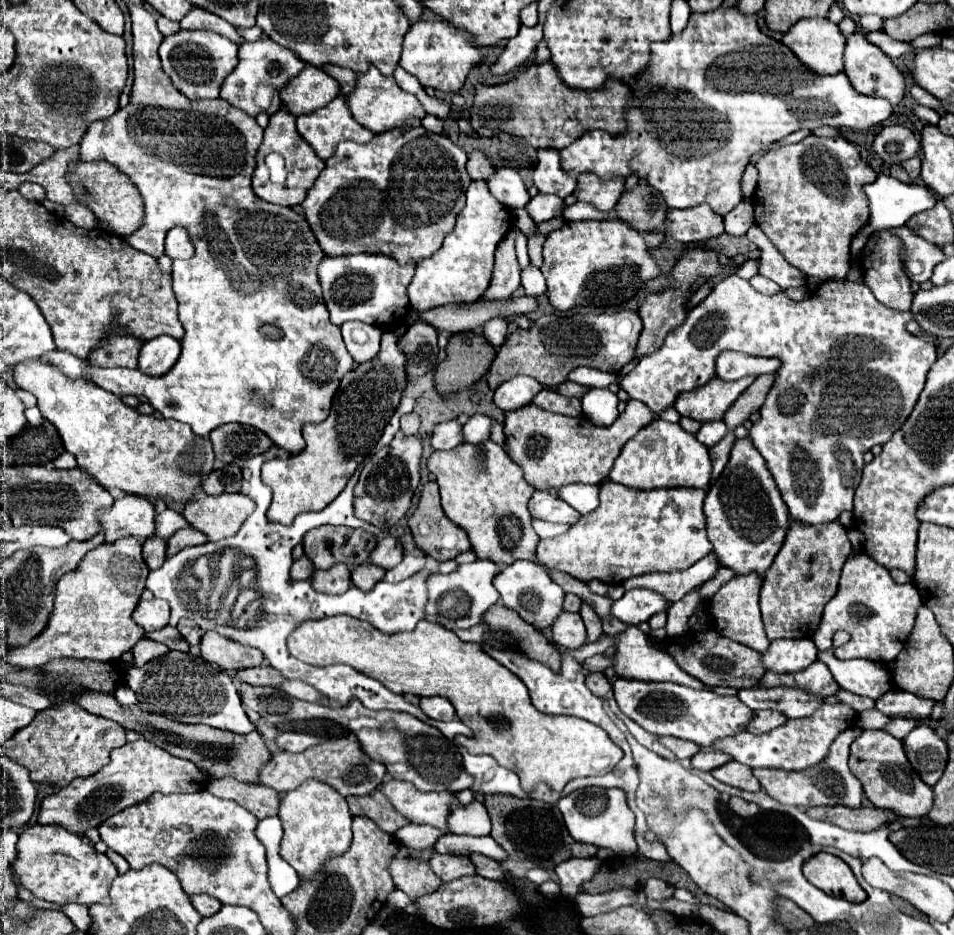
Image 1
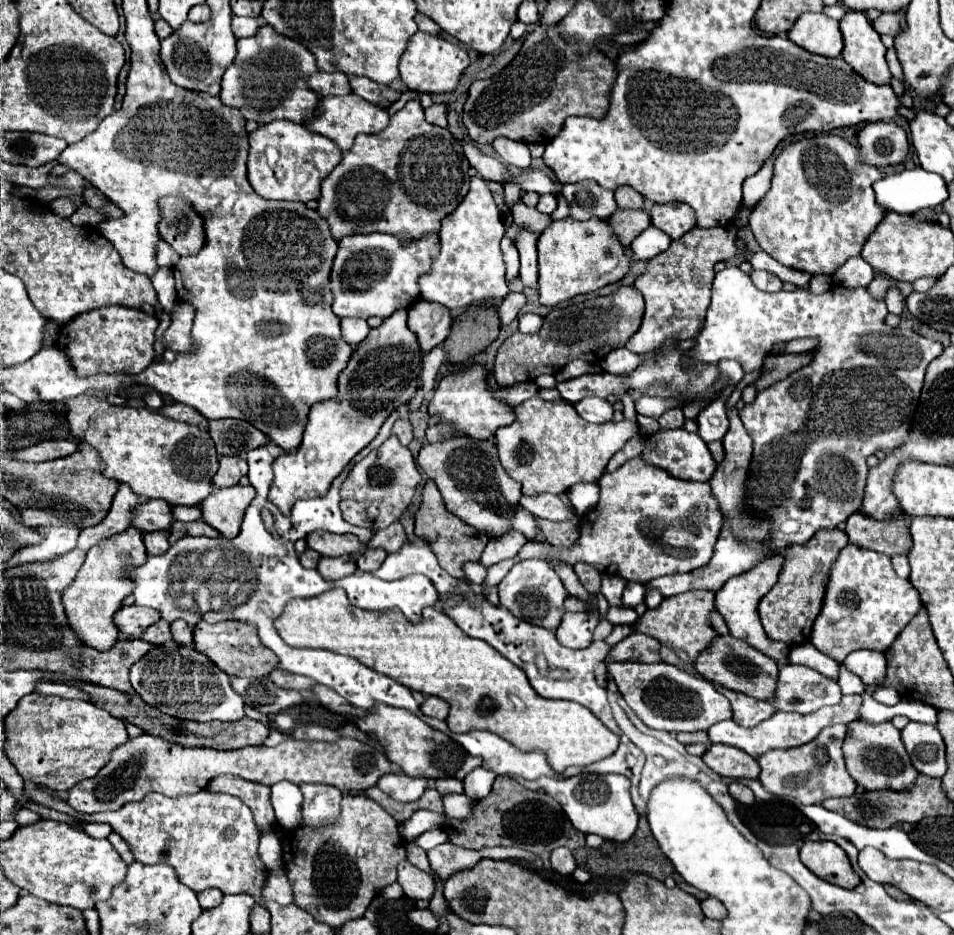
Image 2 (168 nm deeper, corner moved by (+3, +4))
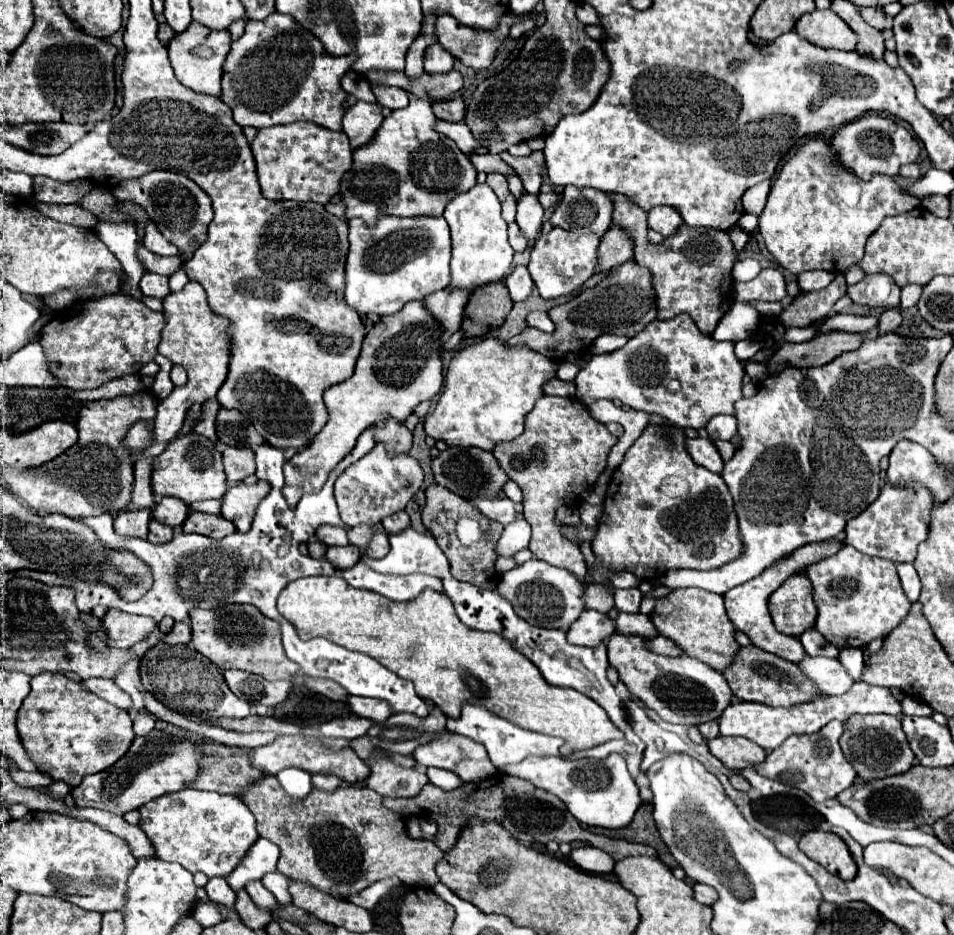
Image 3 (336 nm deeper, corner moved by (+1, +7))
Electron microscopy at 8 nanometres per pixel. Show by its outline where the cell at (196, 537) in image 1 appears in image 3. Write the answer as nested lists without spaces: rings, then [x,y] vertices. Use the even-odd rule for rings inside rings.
[[[190,513],[182,525],[184,533],[200,533],[210,539],[224,539],[236,531],[234,523],[224,519],[222,515],[208,515],[208,513]]]

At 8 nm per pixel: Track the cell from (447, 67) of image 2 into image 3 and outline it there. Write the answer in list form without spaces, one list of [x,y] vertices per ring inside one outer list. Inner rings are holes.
[[[434,43],[424,53],[424,69],[428,73],[446,73],[454,67],[454,57],[442,49],[442,45]]]

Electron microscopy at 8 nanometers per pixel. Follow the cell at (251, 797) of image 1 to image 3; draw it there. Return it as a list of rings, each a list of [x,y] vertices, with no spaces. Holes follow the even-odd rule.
[[[274,775],[258,779],[254,785],[250,785],[242,793],[242,801],[250,807],[258,821],[258,833],[260,837],[276,843],[280,847],[280,859],[278,859],[278,871],[292,877],[308,881],[310,885],[334,895],[346,899],[350,893],[358,893],[364,887],[372,885],[374,881],[386,879],[386,877],[398,877],[406,885],[426,883],[432,887],[438,883],[438,875],[434,871],[436,861],[444,855],[432,841],[426,839],[410,839],[406,831],[404,817],[400,813],[394,813],[382,805],[382,797],[374,793],[368,787],[338,787],[336,791],[320,791],[312,789],[304,799],[292,801],[286,791],[280,787],[278,779]],[[282,829],[288,831],[288,835],[282,833]]]

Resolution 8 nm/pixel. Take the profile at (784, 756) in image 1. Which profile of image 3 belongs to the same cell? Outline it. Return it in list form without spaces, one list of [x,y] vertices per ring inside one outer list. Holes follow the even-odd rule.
[[[856,681],[850,691],[846,691],[840,697],[822,697],[818,701],[806,703],[806,705],[794,705],[794,707],[766,707],[762,703],[746,703],[746,701],[734,701],[728,705],[728,709],[718,719],[720,723],[720,735],[736,735],[756,741],[758,745],[764,745],[766,751],[772,751],[784,743],[790,735],[802,735],[802,733],[816,733],[832,719],[846,721],[854,713],[890,713],[890,715],[902,715],[900,701],[890,693],[886,687],[874,687],[864,681]]]

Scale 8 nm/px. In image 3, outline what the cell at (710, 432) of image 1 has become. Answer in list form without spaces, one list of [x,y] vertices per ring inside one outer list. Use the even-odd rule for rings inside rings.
[[[716,415],[714,419],[710,419],[706,431],[712,441],[716,441],[716,439],[730,441],[738,433],[736,431],[736,417],[734,415]]]

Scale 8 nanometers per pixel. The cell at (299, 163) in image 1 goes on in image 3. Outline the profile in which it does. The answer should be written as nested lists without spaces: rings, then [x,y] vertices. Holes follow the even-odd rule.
[[[314,123],[274,125],[260,129],[252,141],[262,195],[270,201],[314,201],[326,205],[338,191],[342,175],[352,167],[352,147],[346,133],[334,133]]]

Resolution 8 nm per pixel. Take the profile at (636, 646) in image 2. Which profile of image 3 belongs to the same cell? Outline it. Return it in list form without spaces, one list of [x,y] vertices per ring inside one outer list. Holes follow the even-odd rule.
[[[658,635],[658,637],[650,639],[648,645],[650,645],[650,649],[654,653],[660,653],[660,655],[668,655],[668,657],[680,657],[680,655],[684,655],[684,651],[672,639],[668,639],[664,635]]]

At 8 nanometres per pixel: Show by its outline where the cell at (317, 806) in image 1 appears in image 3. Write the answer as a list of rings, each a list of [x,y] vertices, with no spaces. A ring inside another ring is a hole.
[[[316,773],[312,775],[312,785],[316,789],[326,789],[326,791],[334,791],[342,785],[342,779],[336,775],[328,775],[328,773]]]

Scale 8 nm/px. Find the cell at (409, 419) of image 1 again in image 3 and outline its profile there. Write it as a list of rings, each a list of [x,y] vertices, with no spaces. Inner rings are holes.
[[[394,419],[384,421],[382,427],[378,425],[374,429],[374,439],[376,439],[376,443],[384,443],[384,447],[390,455],[408,453],[412,447],[412,433]]]

